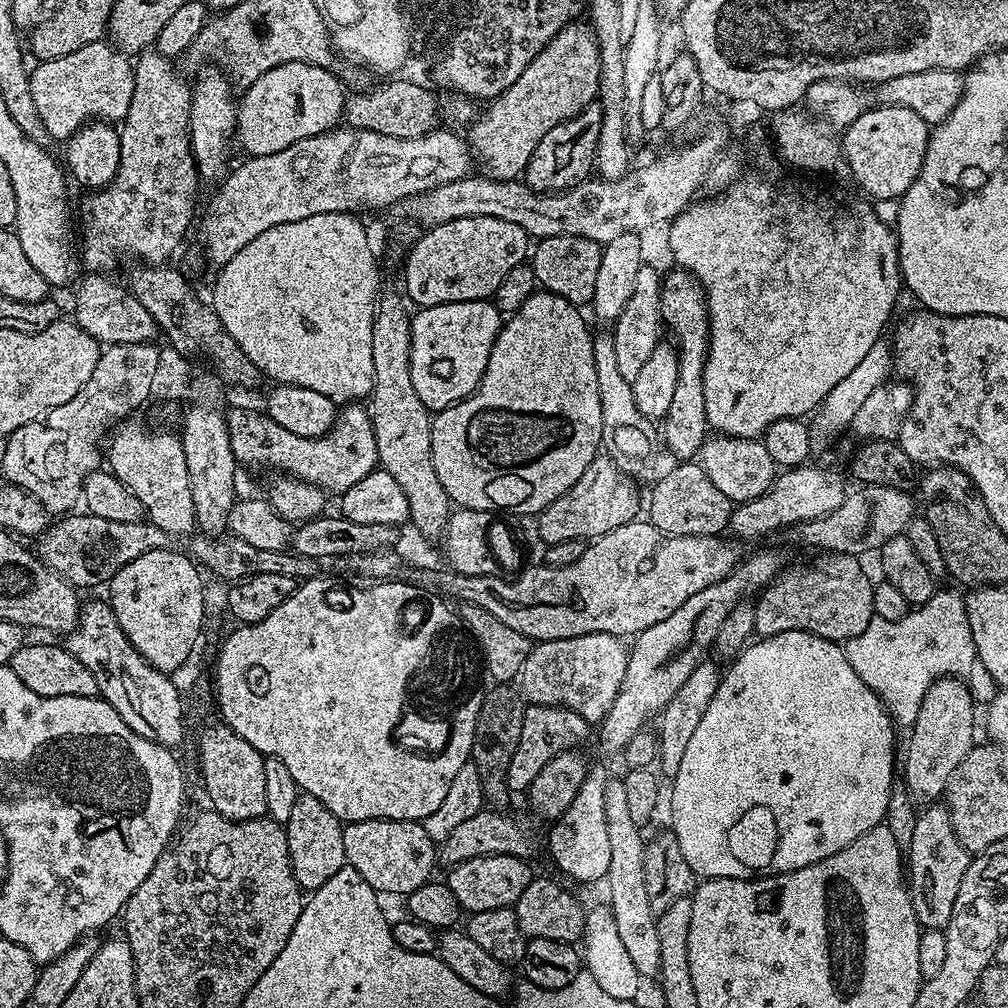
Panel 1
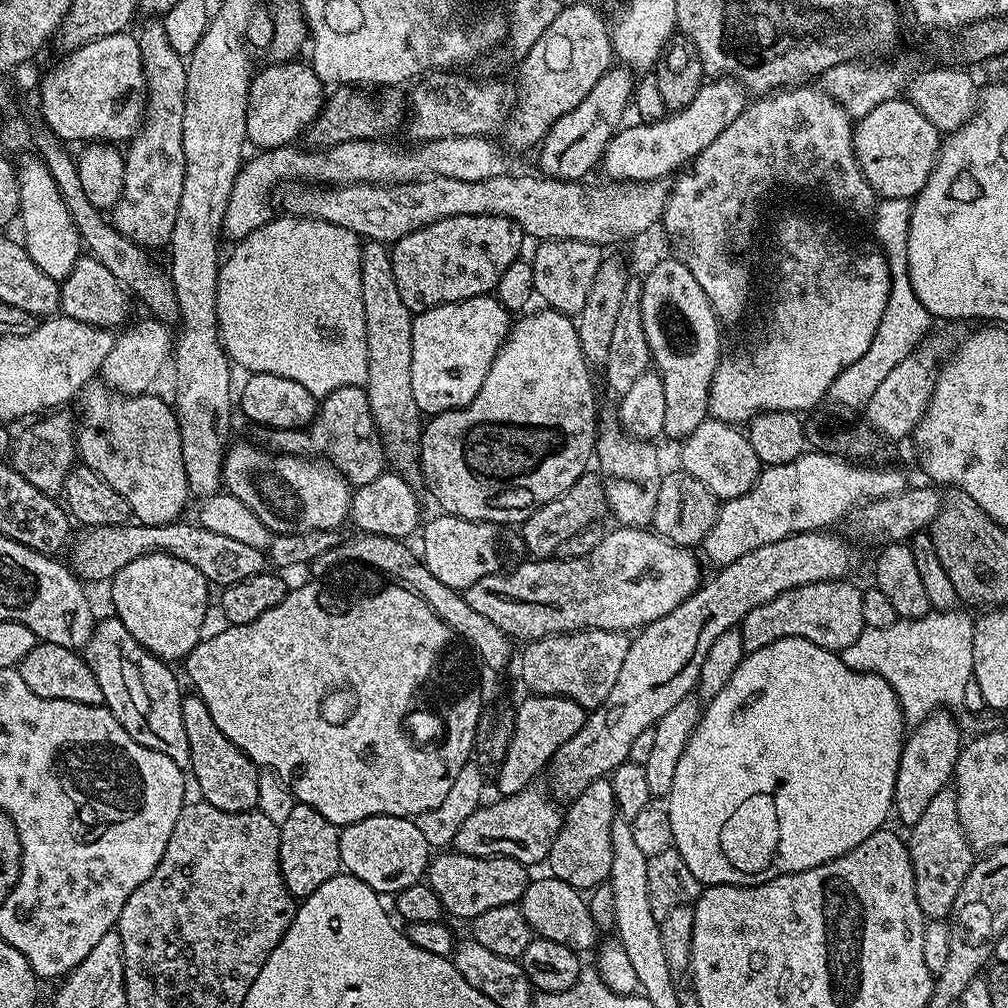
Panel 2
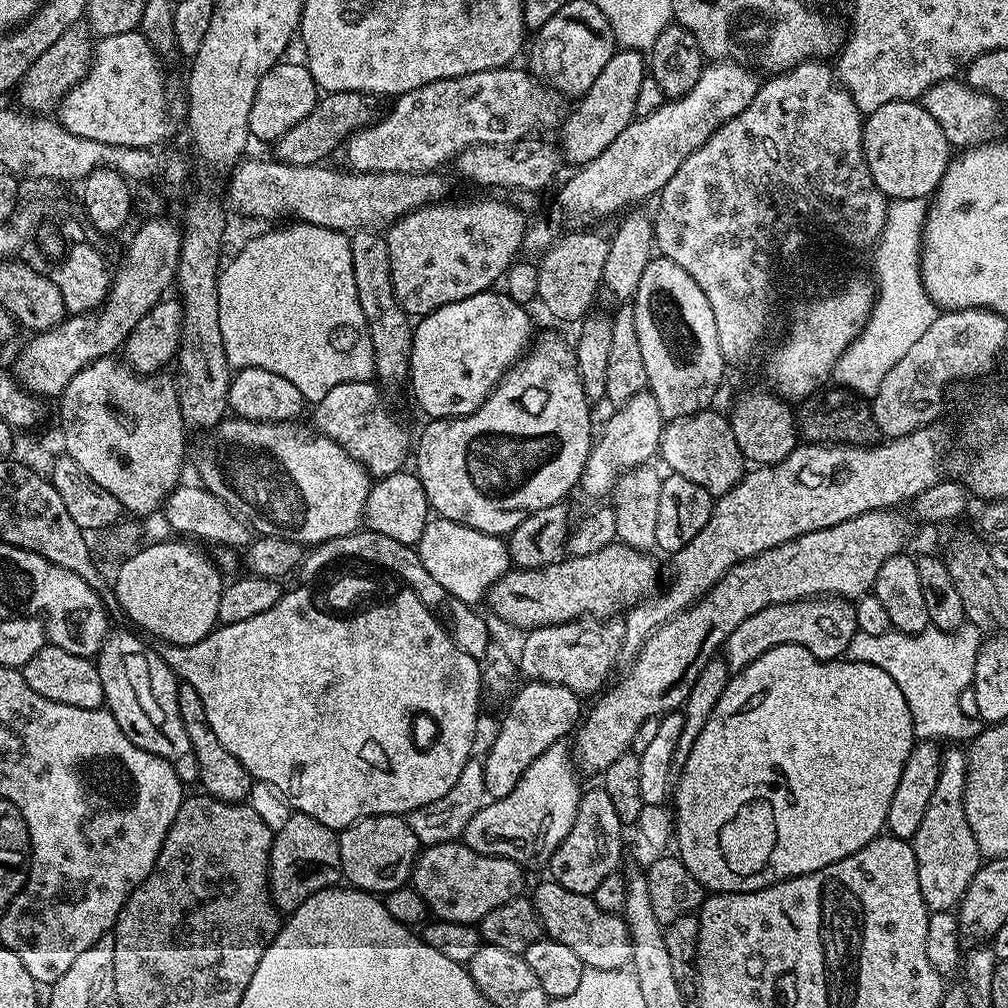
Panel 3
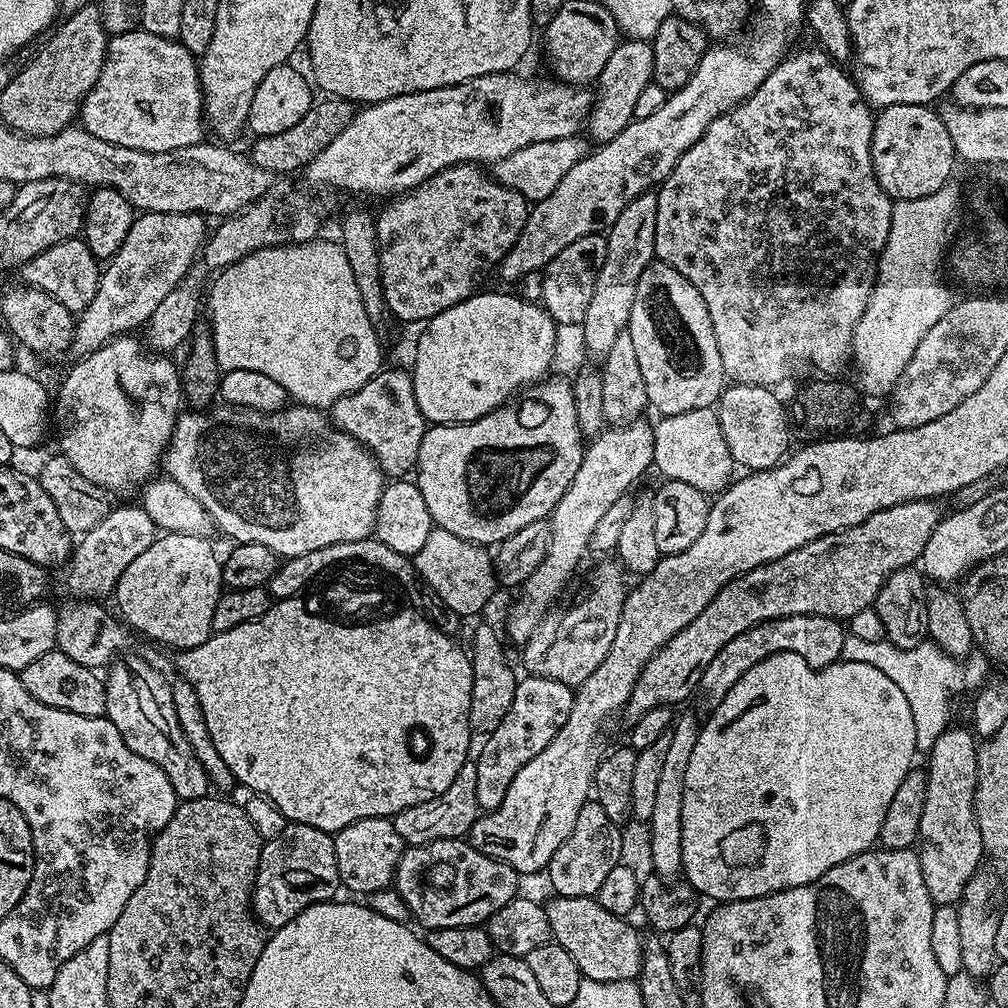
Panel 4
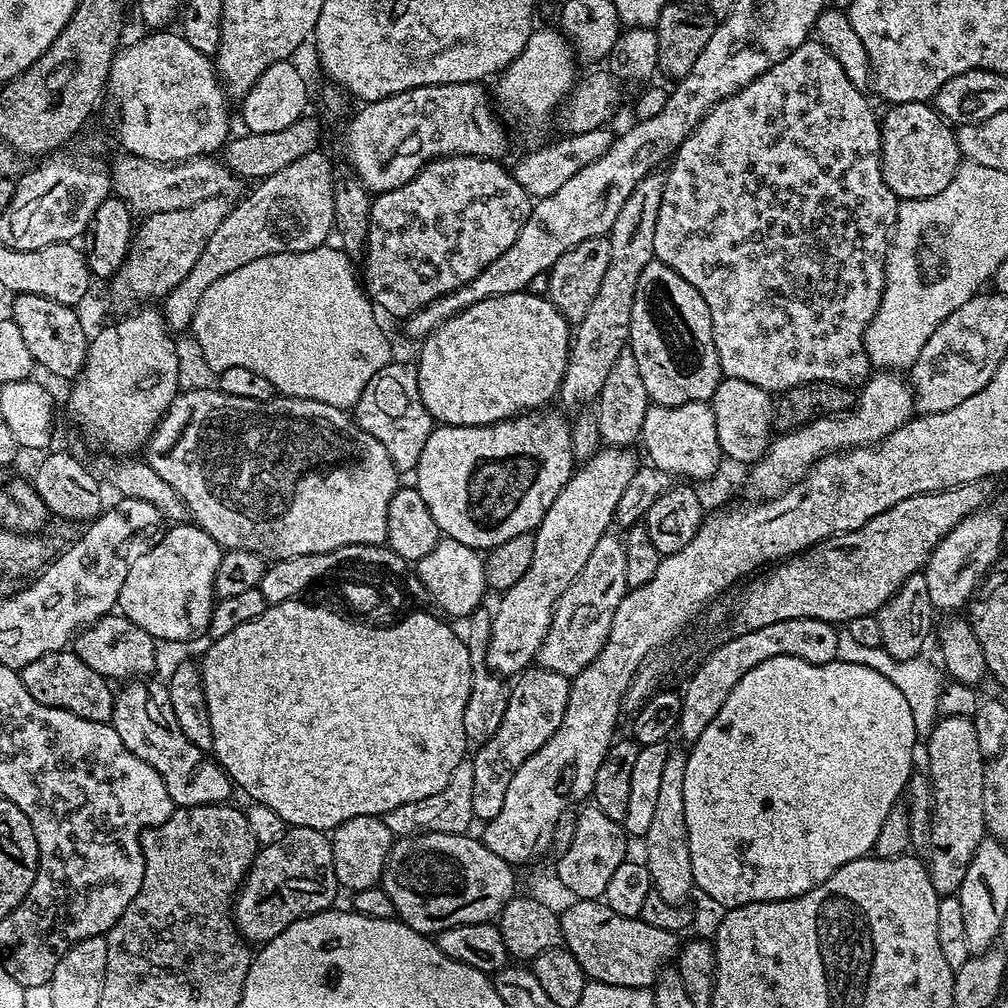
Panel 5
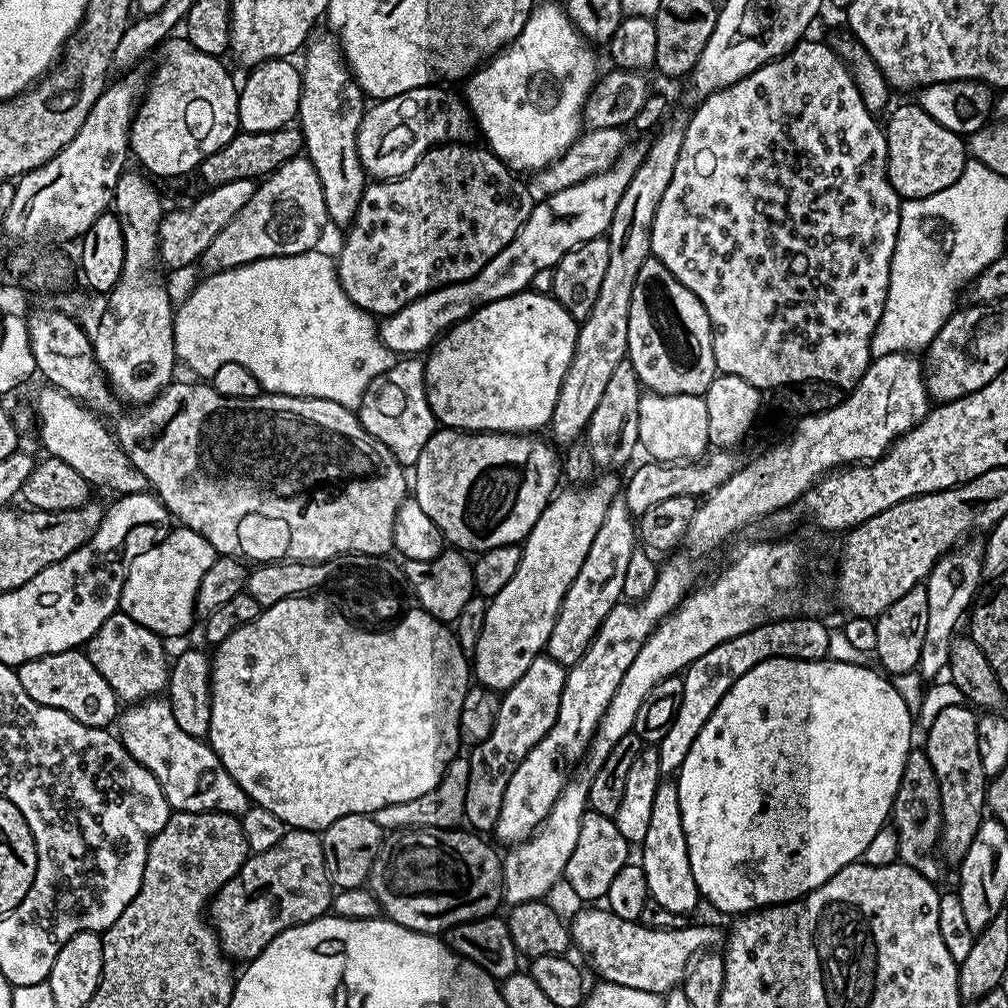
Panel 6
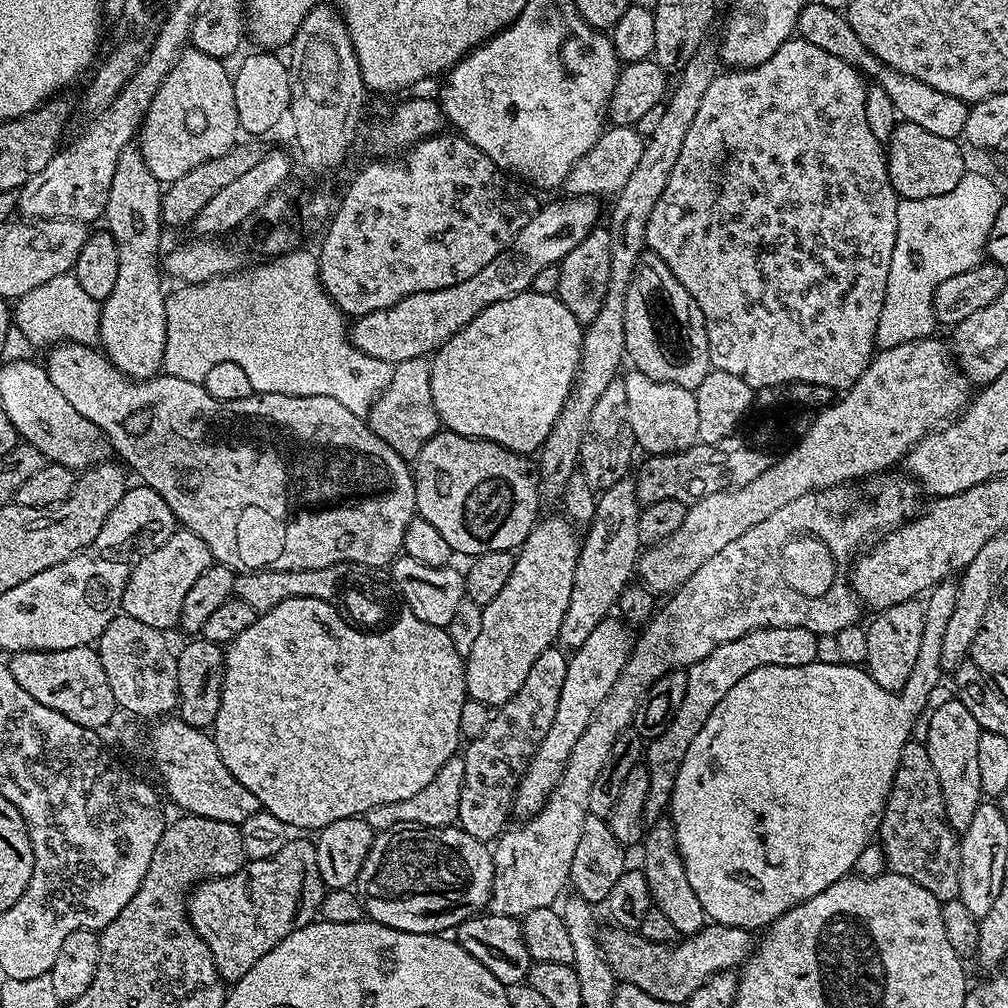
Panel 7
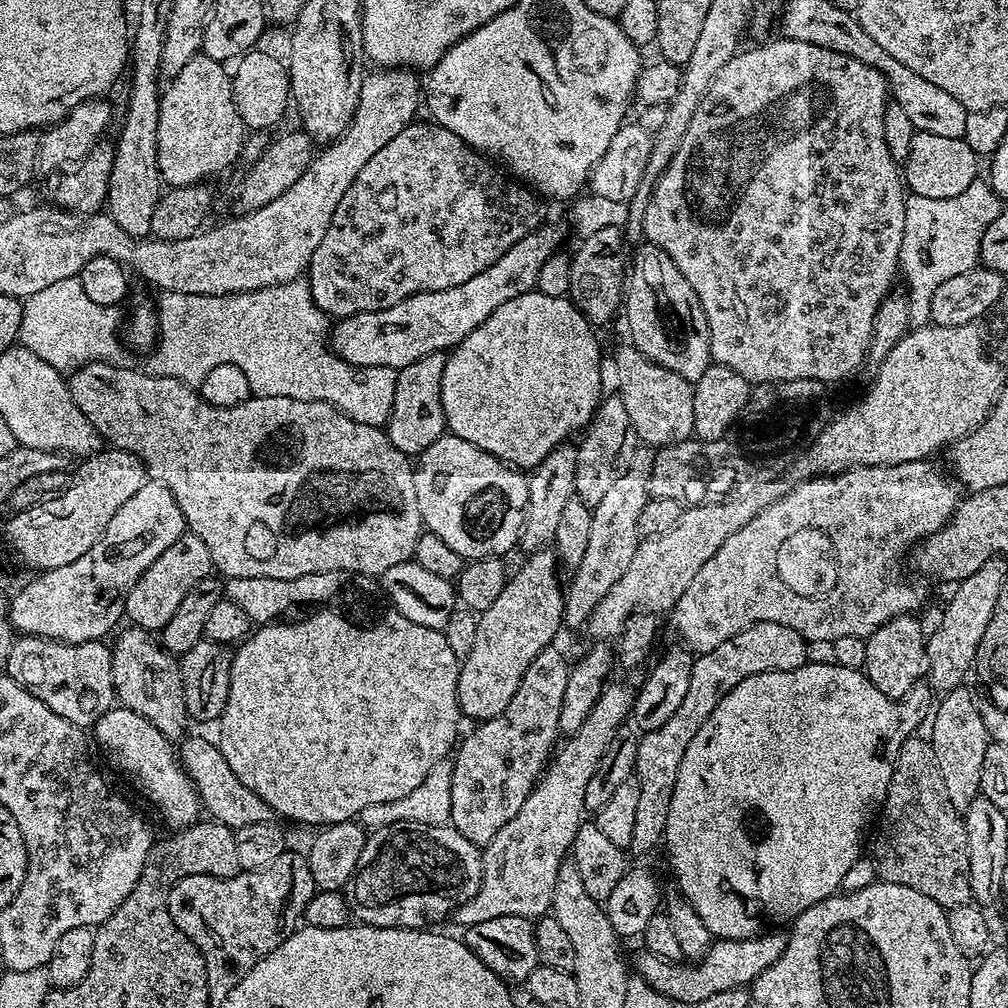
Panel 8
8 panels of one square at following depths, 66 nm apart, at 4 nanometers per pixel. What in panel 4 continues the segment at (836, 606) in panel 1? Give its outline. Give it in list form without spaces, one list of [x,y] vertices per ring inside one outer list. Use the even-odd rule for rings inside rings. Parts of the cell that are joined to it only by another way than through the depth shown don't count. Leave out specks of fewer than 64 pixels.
[[[787,616],[756,624],[730,638],[730,642],[726,642],[726,646],[722,646],[718,654],[714,654],[714,662],[710,662],[710,666],[706,666],[702,674],[700,688],[708,688],[712,702],[719,702],[732,689],[734,682],[738,682],[738,678],[742,678],[746,670],[750,670],[750,666],[758,666],[758,662],[779,652],[796,652],[806,658],[810,666],[825,668],[841,659],[845,635],[845,625],[830,616]]]

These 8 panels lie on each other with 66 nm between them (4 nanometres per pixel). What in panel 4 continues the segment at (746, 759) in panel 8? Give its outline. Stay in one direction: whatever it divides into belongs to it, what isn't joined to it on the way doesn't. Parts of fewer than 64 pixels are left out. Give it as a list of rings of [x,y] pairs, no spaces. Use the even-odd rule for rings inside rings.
[[[779,652],[767,656],[758,666],[750,666],[738,682],[715,705],[709,720],[703,721],[698,742],[694,742],[694,751],[690,757],[690,767],[686,770],[686,790],[682,794],[682,818],[696,827],[690,840],[696,843],[696,849],[689,851],[687,863],[692,868],[691,883],[697,889],[708,888],[712,902],[729,900],[749,900],[759,896],[771,896],[794,886],[813,884],[826,870],[838,866],[849,856],[857,856],[861,850],[868,850],[879,841],[882,821],[886,818],[886,809],[894,798],[902,778],[913,771],[912,759],[918,755],[914,738],[914,714],[910,714],[910,702],[878,666],[866,666],[866,662],[850,662],[841,659],[825,668],[815,668],[796,652]]]

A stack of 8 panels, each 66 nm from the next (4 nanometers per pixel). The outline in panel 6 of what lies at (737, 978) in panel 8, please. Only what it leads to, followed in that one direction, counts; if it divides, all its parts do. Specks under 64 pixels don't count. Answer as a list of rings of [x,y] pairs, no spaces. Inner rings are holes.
[[[584,906],[573,920],[570,920],[572,944],[588,956],[596,967],[601,981],[618,986],[630,986],[630,990],[646,990],[667,994],[683,985],[693,960],[707,953],[717,944],[723,945],[725,933],[708,924],[692,924],[676,928],[649,928],[635,920],[618,918],[618,914],[604,906]]]

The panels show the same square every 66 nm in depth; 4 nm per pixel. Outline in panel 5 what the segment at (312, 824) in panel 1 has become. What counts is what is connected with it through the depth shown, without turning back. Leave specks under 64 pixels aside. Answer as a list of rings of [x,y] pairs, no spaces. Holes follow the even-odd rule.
[[[289,827],[278,842],[263,845],[252,859],[252,865],[234,897],[236,930],[249,942],[267,942],[280,936],[294,922],[312,916],[315,912],[327,912],[336,900],[338,885],[334,874],[332,841],[327,835],[313,828]]]

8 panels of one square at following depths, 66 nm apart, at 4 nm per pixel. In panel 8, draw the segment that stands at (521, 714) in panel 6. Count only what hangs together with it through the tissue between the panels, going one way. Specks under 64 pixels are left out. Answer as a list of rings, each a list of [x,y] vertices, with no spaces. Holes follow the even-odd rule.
[[[549,646],[542,650],[542,654],[538,654],[538,658],[534,658],[534,662],[530,662],[530,666],[526,670],[526,674],[522,674],[522,682],[518,682],[518,690],[514,690],[514,698],[510,698],[510,706],[506,706],[506,710],[502,710],[502,714],[498,714],[493,720],[485,720],[477,723],[476,728],[468,737],[459,741],[458,747],[454,752],[452,760],[452,773],[454,778],[450,781],[450,824],[451,827],[458,830],[458,834],[462,834],[462,838],[466,838],[471,844],[483,846],[489,844],[494,838],[494,834],[498,834],[498,830],[502,830],[502,826],[506,826],[506,822],[510,822],[510,818],[514,818],[514,814],[518,814],[518,810],[522,810],[522,802],[528,797],[530,791],[530,780],[528,784],[528,748],[548,748],[552,743],[557,743],[556,736],[560,731],[560,715],[562,714],[562,697],[566,694],[566,682],[570,671],[570,660],[567,660],[562,653],[556,649],[556,646]]]

